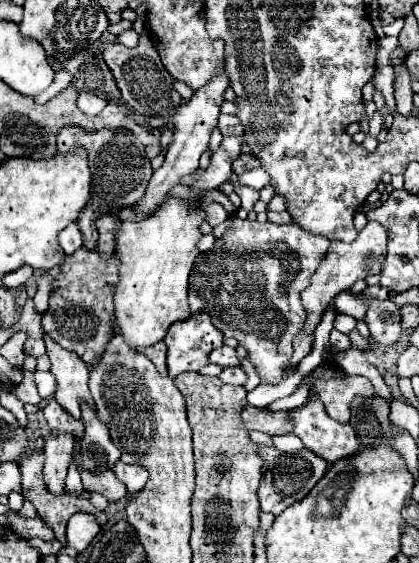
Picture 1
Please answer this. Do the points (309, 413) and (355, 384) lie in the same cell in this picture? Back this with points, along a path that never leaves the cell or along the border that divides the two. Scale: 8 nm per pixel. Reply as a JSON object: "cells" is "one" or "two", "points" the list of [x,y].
{"cells":"two","points":[[313,385],[314,390],[316,390],[317,392],[317,395],[325,404],[326,412],[337,421],[350,422]]}

